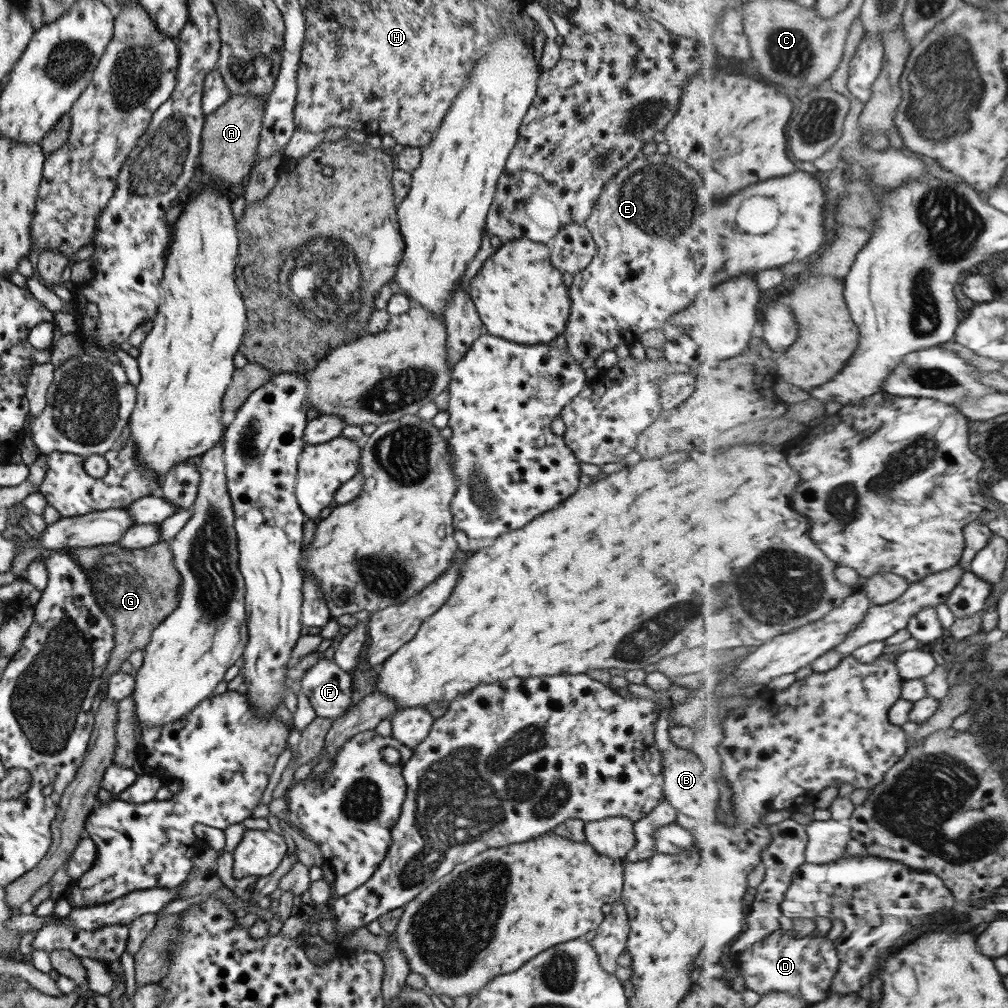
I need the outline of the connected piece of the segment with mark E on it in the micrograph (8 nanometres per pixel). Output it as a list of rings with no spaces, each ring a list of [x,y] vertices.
[[[657,152],[651,155],[640,155],[635,160],[628,162],[627,166],[619,169],[609,182],[605,183],[605,187],[601,189],[598,199],[593,205],[593,210],[589,213],[584,226],[589,231],[591,238],[595,245],[595,254],[589,261],[589,264],[584,269],[579,270],[577,274],[573,274],[572,283],[567,288],[568,297],[570,298],[570,311],[565,328],[563,329],[563,336],[566,340],[567,350],[566,353],[570,354],[575,360],[579,361],[581,368],[586,370],[594,366],[595,361],[606,350],[613,350],[619,344],[630,345],[638,340],[638,338],[653,328],[659,328],[661,324],[673,314],[683,310],[691,301],[696,297],[702,289],[714,289],[717,285],[721,285],[729,280],[731,276],[739,276],[742,273],[760,273],[761,271],[771,269],[774,267],[785,266],[787,262],[793,260],[805,260],[811,254],[819,252],[825,244],[827,244],[827,231],[825,231],[825,214],[827,213],[829,204],[829,196],[827,192],[821,188],[821,182],[817,178],[813,178],[813,174],[796,170],[793,174],[787,174],[783,178],[771,178],[767,182],[759,182],[755,186],[745,188],[743,192],[739,192],[737,196],[729,198],[725,204],[721,206],[713,206],[713,216],[711,216],[711,206],[704,206],[705,216],[697,216],[691,220],[693,210],[695,210],[695,196],[693,196],[693,188],[691,184],[681,178],[681,174],[677,170],[673,170],[671,164],[665,162],[666,155],[661,155]]]

